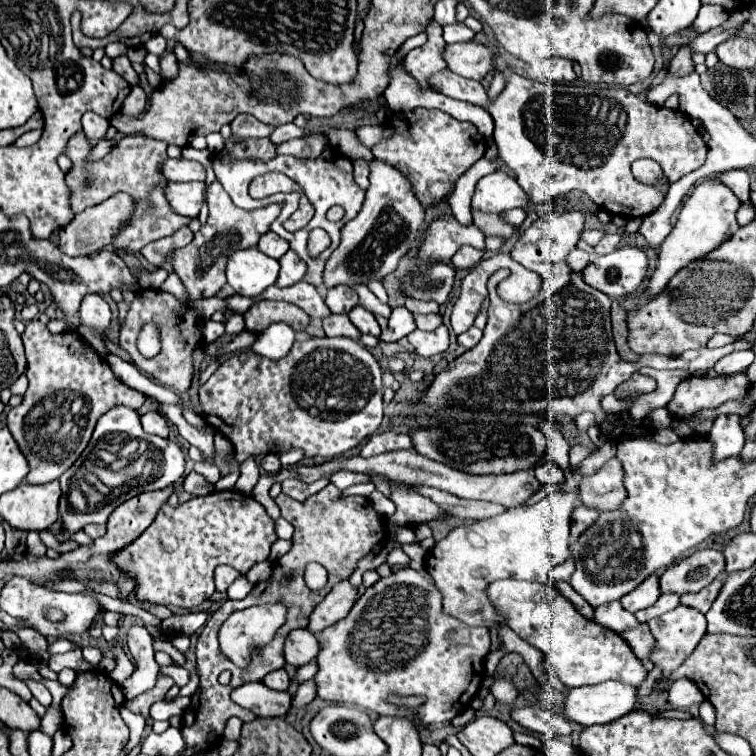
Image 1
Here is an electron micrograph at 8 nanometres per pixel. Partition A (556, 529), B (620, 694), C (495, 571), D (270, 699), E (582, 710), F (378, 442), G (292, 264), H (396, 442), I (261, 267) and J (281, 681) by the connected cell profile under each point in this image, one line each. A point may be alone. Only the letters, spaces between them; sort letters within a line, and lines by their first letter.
A C
B E
D
F H
G
I
J

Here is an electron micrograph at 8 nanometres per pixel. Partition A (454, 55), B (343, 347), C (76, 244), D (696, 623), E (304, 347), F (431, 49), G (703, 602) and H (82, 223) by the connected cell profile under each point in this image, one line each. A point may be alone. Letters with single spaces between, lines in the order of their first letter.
A
B E
C H
D
F
G

